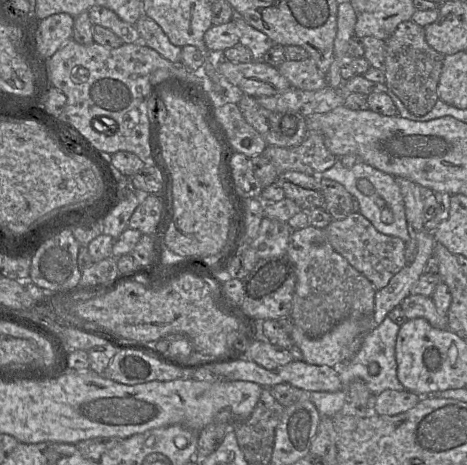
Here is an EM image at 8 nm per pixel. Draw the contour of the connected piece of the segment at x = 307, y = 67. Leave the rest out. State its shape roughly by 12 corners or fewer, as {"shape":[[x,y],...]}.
{"shape":[[310,57],[277,69],[291,88],[314,91],[326,75]]}

